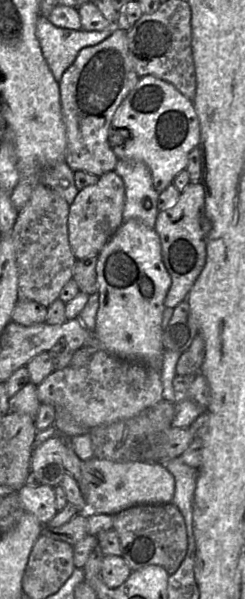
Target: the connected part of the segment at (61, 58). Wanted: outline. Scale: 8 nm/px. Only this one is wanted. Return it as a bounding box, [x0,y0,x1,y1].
[36,16,117,83]

